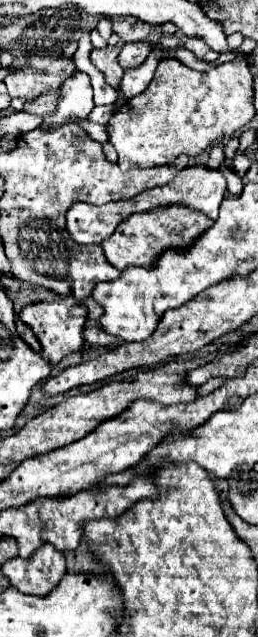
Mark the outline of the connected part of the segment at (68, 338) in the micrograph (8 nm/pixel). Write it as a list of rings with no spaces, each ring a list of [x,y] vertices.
[[[71,295],[61,297],[59,301],[51,301],[51,303],[33,303],[33,305],[27,305],[19,313],[19,317],[21,317],[21,321],[25,325],[29,325],[33,329],[33,333],[37,335],[37,339],[41,343],[41,355],[47,357],[51,361],[51,365],[55,365],[57,349],[67,349],[63,353],[63,355],[67,355],[67,353],[83,351],[83,347],[85,347],[81,319],[87,319],[87,309],[83,305],[79,305]]]

